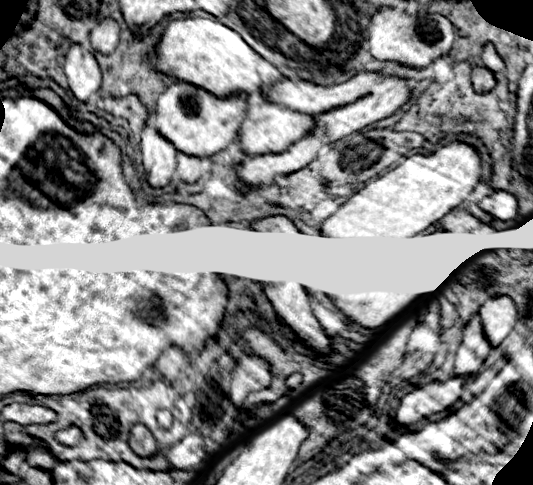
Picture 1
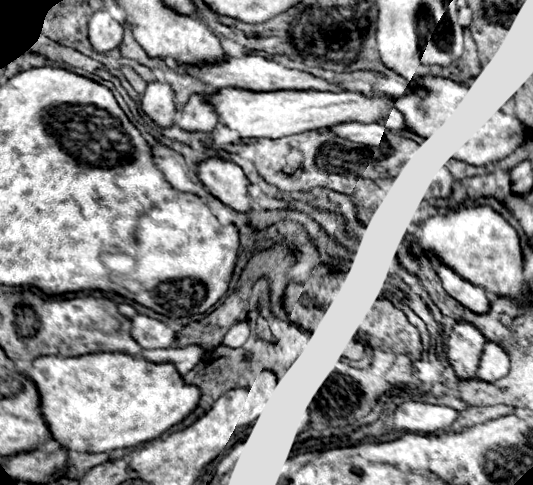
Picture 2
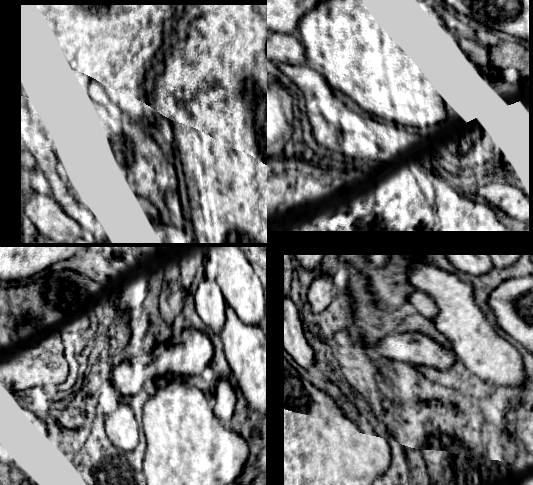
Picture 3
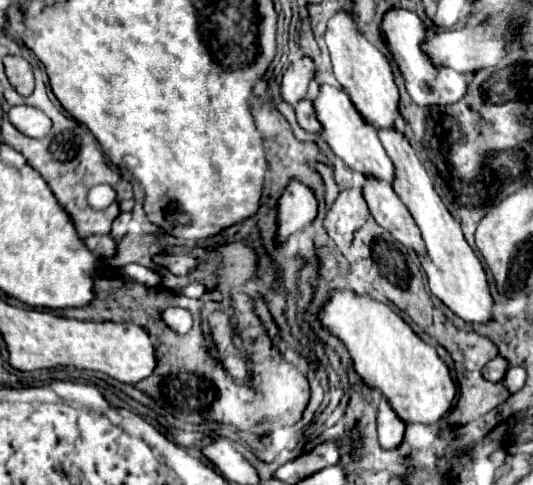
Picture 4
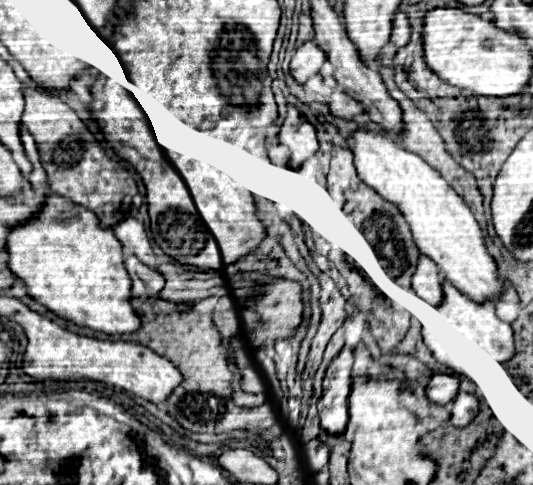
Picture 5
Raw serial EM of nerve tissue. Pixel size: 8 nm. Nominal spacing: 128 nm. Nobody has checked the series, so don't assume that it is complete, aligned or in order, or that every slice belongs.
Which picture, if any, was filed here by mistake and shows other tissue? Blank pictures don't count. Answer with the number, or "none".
none

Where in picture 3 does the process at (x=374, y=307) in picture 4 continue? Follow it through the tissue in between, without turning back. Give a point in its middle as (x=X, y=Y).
(x=190, y=456)

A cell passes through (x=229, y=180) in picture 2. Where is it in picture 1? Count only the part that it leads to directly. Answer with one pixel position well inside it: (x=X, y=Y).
(x=284, y=288)

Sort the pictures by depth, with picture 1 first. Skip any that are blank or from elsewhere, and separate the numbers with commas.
1, 4, 2, 5, 3

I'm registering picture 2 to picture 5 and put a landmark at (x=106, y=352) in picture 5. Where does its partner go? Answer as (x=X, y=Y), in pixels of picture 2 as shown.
(x=211, y=428)

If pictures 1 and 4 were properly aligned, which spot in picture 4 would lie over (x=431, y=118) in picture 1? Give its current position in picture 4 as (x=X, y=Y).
(x=447, y=333)

